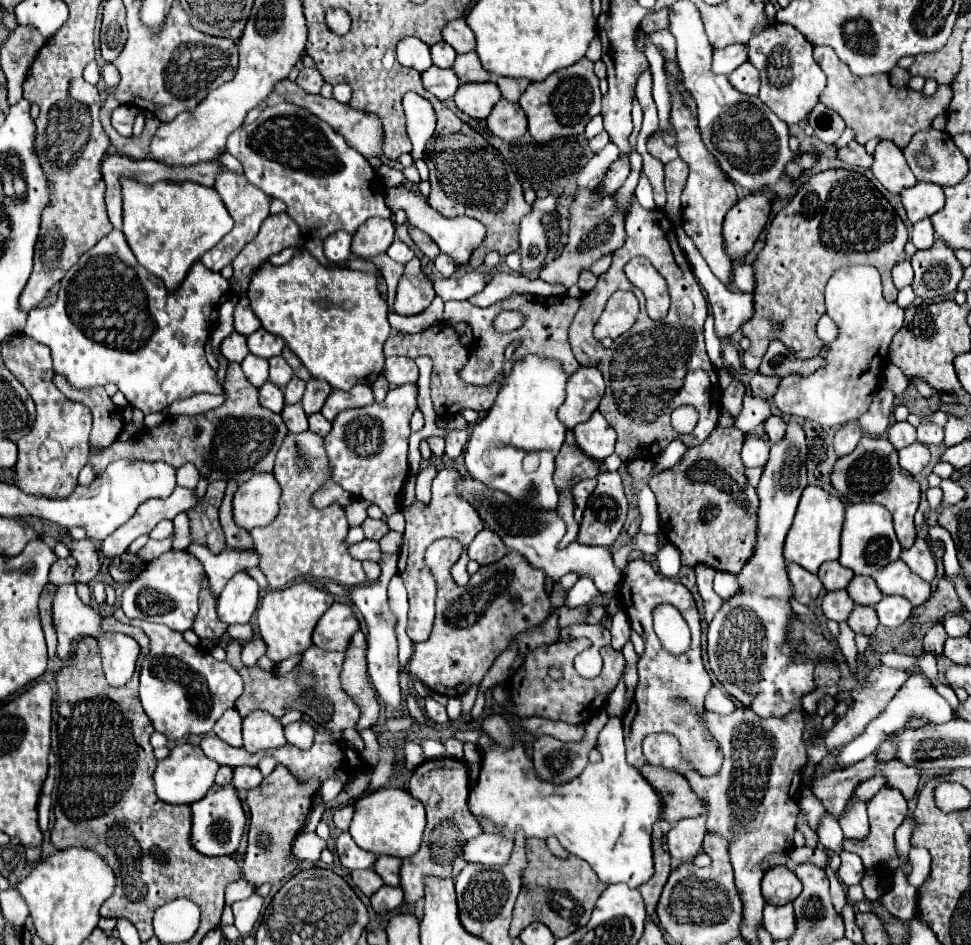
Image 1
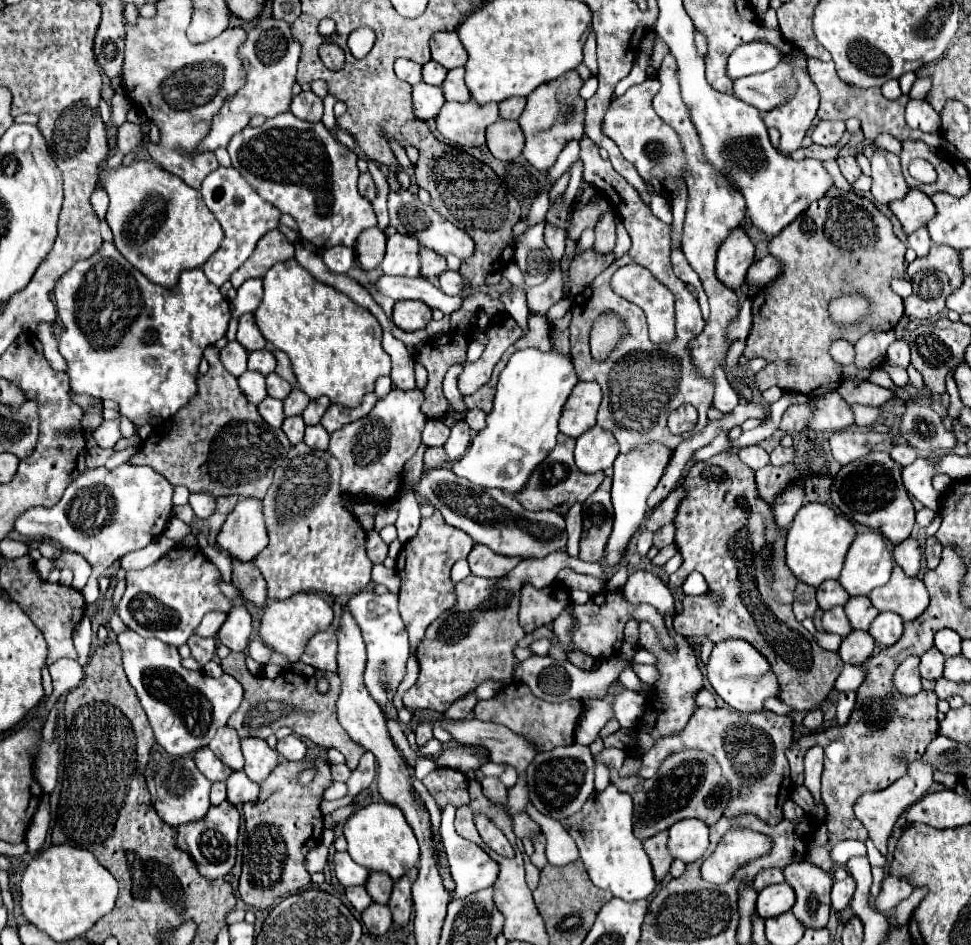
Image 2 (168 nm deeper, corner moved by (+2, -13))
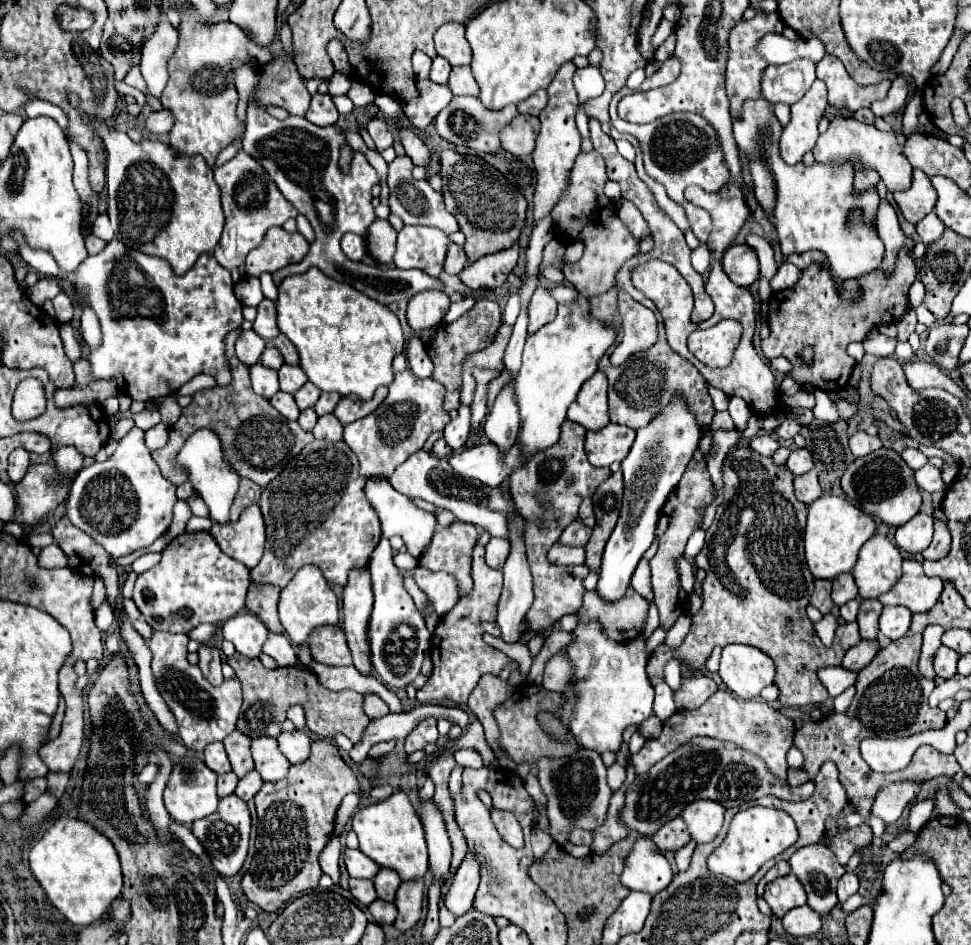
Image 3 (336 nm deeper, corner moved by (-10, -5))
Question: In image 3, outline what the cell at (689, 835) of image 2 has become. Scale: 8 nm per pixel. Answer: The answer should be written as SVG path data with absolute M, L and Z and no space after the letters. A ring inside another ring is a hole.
M698 799L684 807L682 817L696 843L712 841L724 821L724 807L712 799Z

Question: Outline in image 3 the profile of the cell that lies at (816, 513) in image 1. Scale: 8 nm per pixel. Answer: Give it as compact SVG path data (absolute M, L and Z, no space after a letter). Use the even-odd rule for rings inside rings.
M822 495L808 507L808 525L804 531L804 547L806 547L806 561L816 579L834 579L840 573L852 571L860 547L876 533L876 523L870 515L862 513L858 507L854 507L850 501L836 497L836 495Z

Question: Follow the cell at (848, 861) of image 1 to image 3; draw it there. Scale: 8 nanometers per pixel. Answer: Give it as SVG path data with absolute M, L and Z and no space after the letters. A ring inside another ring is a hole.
M844 873L842 879L838 881L838 889L836 889L836 893L838 893L838 901L840 901L840 903L846 901L850 895L854 895L854 893L858 891L858 887L860 887L858 877L856 877L854 873Z

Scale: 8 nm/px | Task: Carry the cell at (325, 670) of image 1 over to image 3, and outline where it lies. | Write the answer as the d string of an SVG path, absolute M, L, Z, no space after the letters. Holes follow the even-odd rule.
M234 653L226 659L226 663L234 669L240 685L242 685L242 709L236 723L236 729L246 733L250 739L256 737L278 737L280 725L286 721L286 709L290 705L300 705L306 711L306 727L320 735L322 739L332 739L334 733L344 733L350 737L352 743L358 743L362 739L362 731L370 723L362 709L364 697L356 691L330 691L314 677L310 669L302 667L278 667L278 669L266 669L258 659L242 657L240 653Z

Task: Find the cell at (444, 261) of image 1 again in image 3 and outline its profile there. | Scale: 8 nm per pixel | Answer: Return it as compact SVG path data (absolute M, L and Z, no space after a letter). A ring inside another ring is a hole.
M514 243L514 247L494 253L494 255L486 255L482 259L478 259L476 263L470 263L462 273L460 279L466 287L472 290L480 289L496 289L500 287L508 273L514 269L518 261L518 243Z

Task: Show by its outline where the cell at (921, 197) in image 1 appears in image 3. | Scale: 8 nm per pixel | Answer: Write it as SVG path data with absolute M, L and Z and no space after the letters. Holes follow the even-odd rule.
M914 169L912 171L912 185L906 191L896 191L894 201L900 207L902 215L910 223L918 223L924 215L928 215L936 205L936 193L930 185L930 179Z

